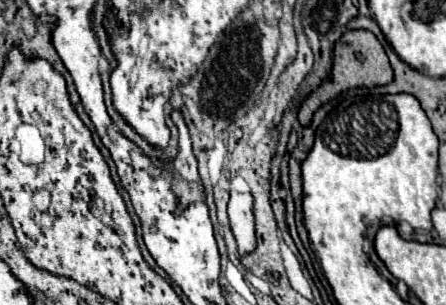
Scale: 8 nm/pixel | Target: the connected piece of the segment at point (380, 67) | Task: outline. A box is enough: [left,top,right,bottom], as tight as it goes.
[298,29,392,125]

